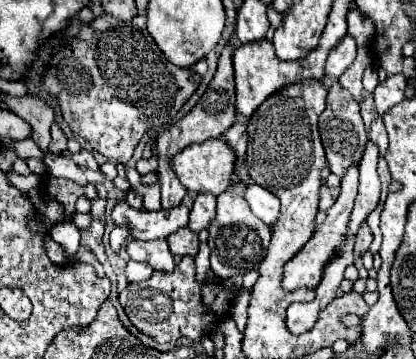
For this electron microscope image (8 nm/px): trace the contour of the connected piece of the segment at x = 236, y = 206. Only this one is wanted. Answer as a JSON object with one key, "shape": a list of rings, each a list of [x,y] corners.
{"shape":[[[246,182],[230,186],[226,192],[218,196],[216,206],[216,218],[208,226],[208,246],[210,246],[210,266],[212,270],[222,278],[242,276],[246,270],[256,270],[260,266],[260,260],[264,260],[268,242],[272,236],[272,230],[260,222],[248,208],[248,202],[244,200],[244,188]]]}

